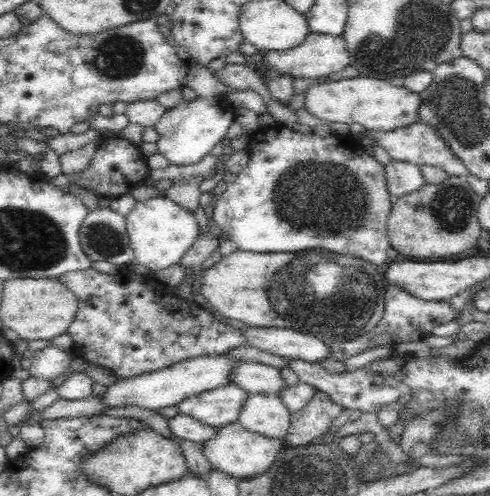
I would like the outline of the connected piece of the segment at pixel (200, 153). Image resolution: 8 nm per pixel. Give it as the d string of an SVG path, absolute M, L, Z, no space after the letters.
M217 94L206 97L196 97L192 101L181 101L176 107L165 110L159 122L155 125L156 131L159 134L157 150L159 154L164 155L168 159L169 165L184 166L199 163L207 156L212 149L224 140L230 126L236 121L235 106L227 101L223 94Z

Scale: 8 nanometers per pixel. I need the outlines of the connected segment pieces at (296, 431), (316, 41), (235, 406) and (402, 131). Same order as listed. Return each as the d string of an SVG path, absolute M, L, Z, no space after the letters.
M316 392L314 397L303 406L298 412L291 413L291 423L283 440L287 446L300 447L310 445L323 440L323 435L329 432L339 414L343 411L343 406L332 402L332 399L325 392Z
M308 33L305 39L294 48L288 50L262 51L262 60L272 70L282 70L284 75L295 78L320 78L332 72L338 72L350 65L350 57L346 48L346 41L340 36L331 34Z
M230 384L182 400L175 406L180 414L192 416L208 426L221 427L238 421L239 410L248 396L244 388Z
M420 120L408 126L390 130L390 132L383 132L382 130L366 130L365 136L376 141L375 145L382 147L394 161L410 162L418 167L428 164L429 166L436 166L445 170L448 175L452 176L468 176L469 171L462 161L458 161L454 152L442 141L442 137L438 134L436 129L420 123Z

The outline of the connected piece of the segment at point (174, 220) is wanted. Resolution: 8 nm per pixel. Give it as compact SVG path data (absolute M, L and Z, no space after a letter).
M162 196L136 202L125 216L125 225L134 252L133 263L148 268L152 273L160 273L178 264L186 250L189 250L200 236L194 212Z

